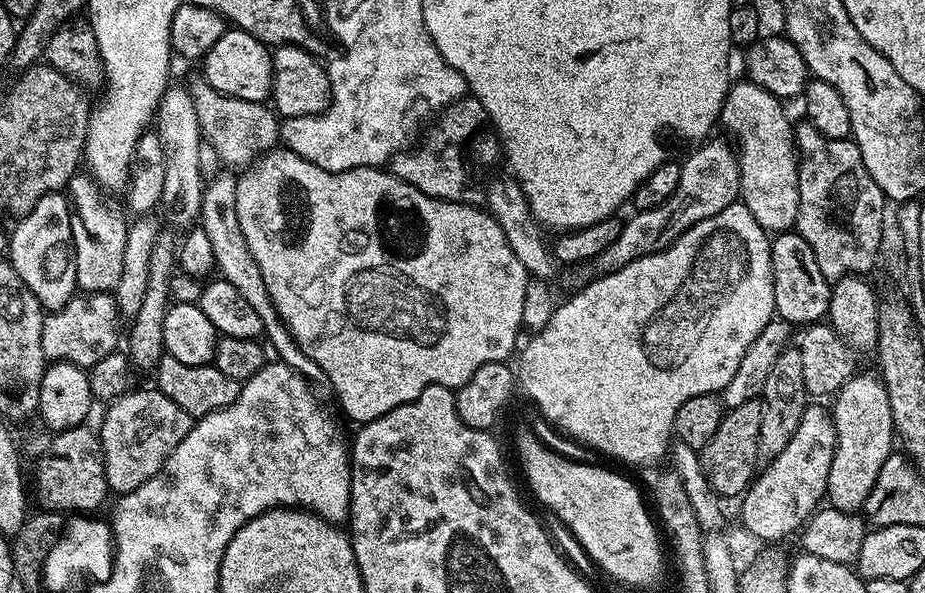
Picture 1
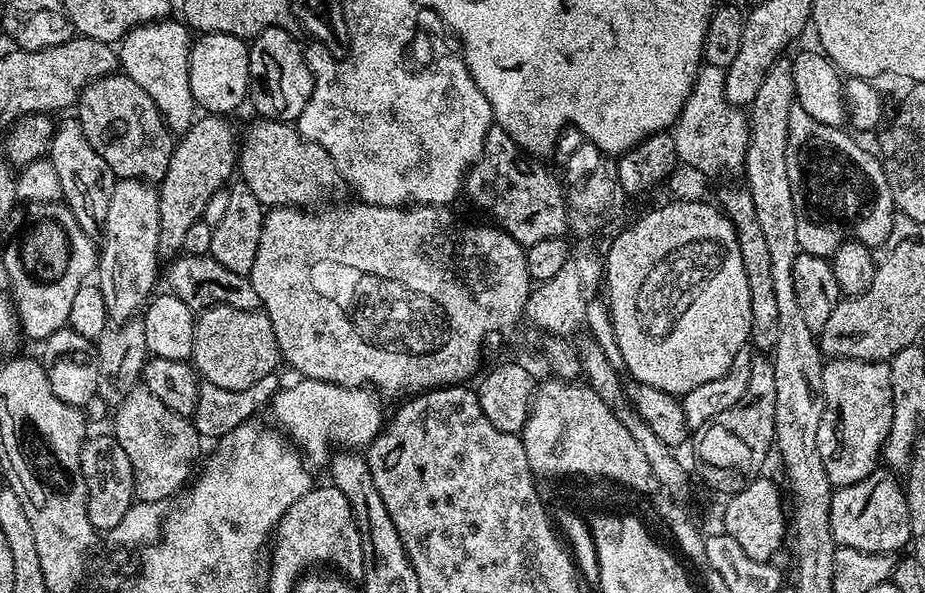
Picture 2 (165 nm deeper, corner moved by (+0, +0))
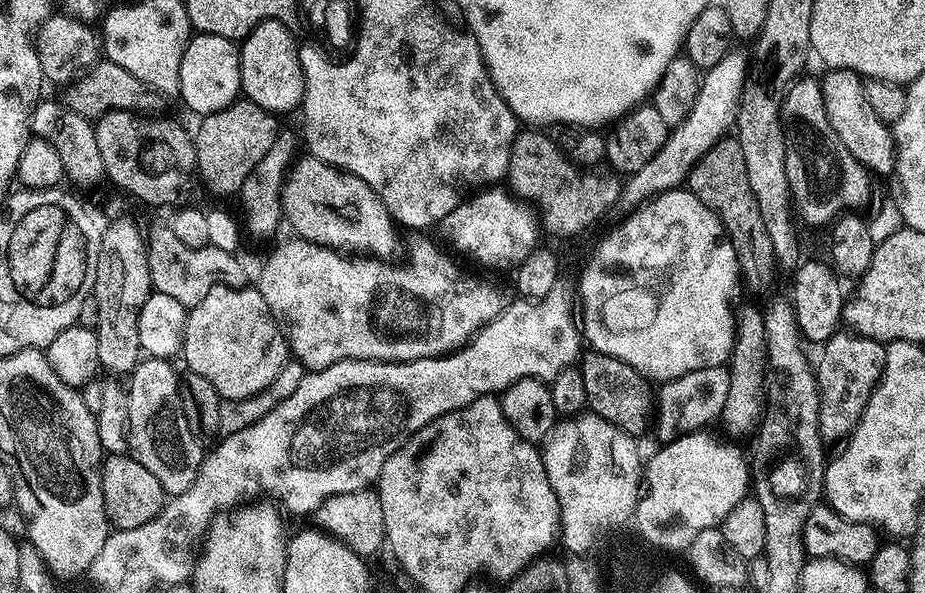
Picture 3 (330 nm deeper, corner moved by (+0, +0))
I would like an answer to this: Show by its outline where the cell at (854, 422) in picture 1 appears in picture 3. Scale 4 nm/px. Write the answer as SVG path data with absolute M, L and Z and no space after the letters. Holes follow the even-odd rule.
M838 330L829 340L824 341L819 352L820 361L815 361L814 371L820 395L820 436L826 442L840 442L852 435L862 418L862 410L866 410L866 402L870 402L870 394L886 366L886 347L879 340L871 340L851 330Z

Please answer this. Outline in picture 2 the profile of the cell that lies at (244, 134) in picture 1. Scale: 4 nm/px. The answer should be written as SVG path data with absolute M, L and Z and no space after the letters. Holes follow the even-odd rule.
M253 119L248 133L242 136L238 144L238 176L239 179L260 200L264 206L308 206L311 200L320 196L323 188L332 188L338 181L336 163L328 157L322 146L311 144L305 140L291 123L282 120Z

